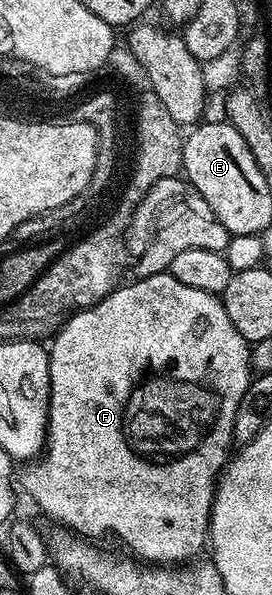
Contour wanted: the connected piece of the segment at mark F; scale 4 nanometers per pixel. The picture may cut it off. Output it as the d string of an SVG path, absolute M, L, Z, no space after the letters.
M168 272L132 281L118 285L102 302L70 313L53 346L48 347L49 423L45 433L45 448L40 457L26 465L29 467L22 474L20 471L19 486L50 518L50 523L80 534L86 540L101 540L97 538L114 534L130 550L126 551L142 563L185 564L196 559L200 555L197 553L207 546L209 517L213 515L213 491L230 457L229 446L234 445L235 412L239 412L239 400L243 400L249 391L250 381L255 374L251 365L251 346L243 336L239 336L239 328L231 324L231 316L227 316L218 295L208 294L199 288L187 288L187 284L175 280L175 276Z

